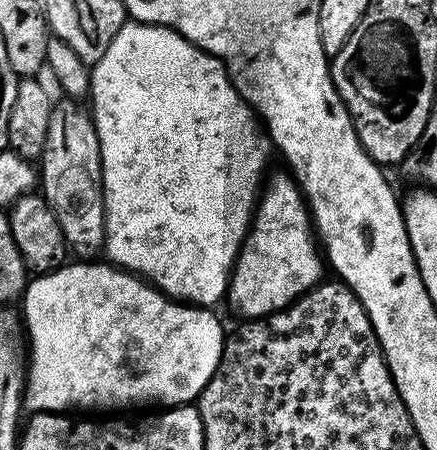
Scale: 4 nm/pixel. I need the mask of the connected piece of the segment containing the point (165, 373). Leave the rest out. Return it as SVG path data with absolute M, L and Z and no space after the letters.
M72 261L65 263L48 273L33 276L22 294L24 301L24 319L30 339L30 361L28 357L27 383L23 390L23 408L30 413L35 412L65 412L100 411L99 413L114 413L126 411L128 407L138 407L144 403L160 403L164 407L191 404L202 393L203 387L211 381L212 375L222 361L222 351L225 345L224 331L215 310L203 306L187 305L165 294L157 294L153 305L150 301L142 301L142 290L147 288L147 282L137 274L127 273L106 261Z

